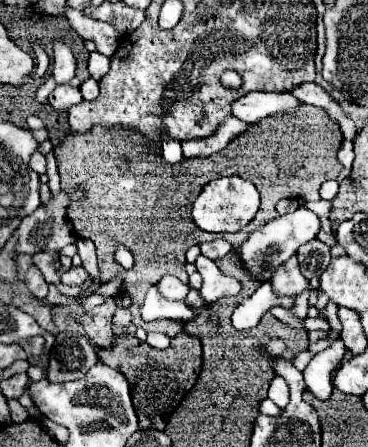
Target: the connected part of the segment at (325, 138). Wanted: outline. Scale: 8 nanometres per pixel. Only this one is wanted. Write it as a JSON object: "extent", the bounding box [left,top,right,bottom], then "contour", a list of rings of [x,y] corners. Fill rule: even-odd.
{"extent":[55,104,343,338],"contour":[[[303,104],[293,112],[293,116],[273,116],[269,120],[261,120],[257,124],[249,124],[245,132],[241,132],[237,138],[233,138],[221,152],[211,154],[207,158],[183,158],[181,164],[165,164],[163,158],[139,158],[137,164],[129,164],[129,158],[123,156],[113,156],[109,152],[109,140],[113,128],[105,126],[93,126],[89,132],[71,132],[63,138],[63,142],[55,148],[55,158],[59,164],[59,176],[61,176],[61,188],[63,190],[75,190],[77,186],[83,186],[87,190],[87,198],[83,202],[77,202],[69,208],[69,222],[73,224],[73,230],[79,238],[93,240],[97,246],[97,258],[99,258],[99,268],[101,268],[101,280],[103,284],[109,282],[113,276],[123,274],[123,286],[121,292],[129,294],[133,298],[131,314],[133,314],[133,324],[145,328],[149,332],[165,332],[170,338],[175,337],[183,330],[183,324],[173,320],[156,320],[153,322],[143,322],[139,304],[145,298],[145,292],[149,286],[157,284],[165,274],[173,274],[179,280],[187,282],[187,272],[185,272],[185,252],[187,246],[221,238],[223,234],[209,234],[205,230],[199,230],[193,224],[191,208],[193,200],[201,194],[201,188],[209,184],[211,180],[217,180],[221,176],[241,176],[243,180],[249,180],[255,184],[255,188],[261,194],[261,210],[255,214],[251,224],[247,224],[243,230],[235,234],[225,234],[225,238],[231,242],[234,250],[239,250],[241,240],[245,240],[255,228],[263,226],[265,222],[273,220],[277,212],[273,212],[275,204],[281,198],[307,198],[307,200],[319,200],[319,186],[325,180],[337,178],[341,174],[341,164],[337,160],[337,150],[343,142],[343,134],[337,126],[335,120],[329,118],[329,114],[317,106]],[[117,244],[123,244],[133,256],[135,264],[131,270],[121,270],[121,266],[115,260],[115,248]]]}

